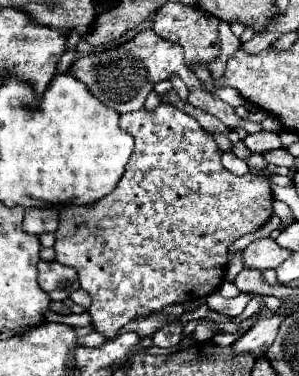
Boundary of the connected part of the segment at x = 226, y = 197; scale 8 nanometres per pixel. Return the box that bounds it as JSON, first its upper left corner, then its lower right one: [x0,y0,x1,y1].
[54,104,274,340]

